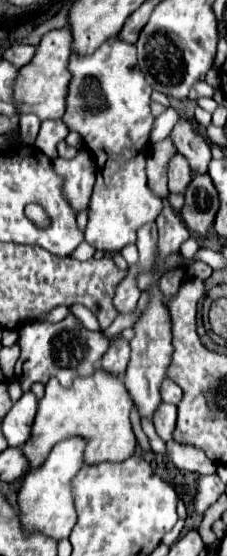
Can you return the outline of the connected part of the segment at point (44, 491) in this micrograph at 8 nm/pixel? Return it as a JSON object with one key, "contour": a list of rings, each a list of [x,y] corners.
{"contour":[[[65,438],[63,442],[55,444],[53,450],[49,452],[47,460],[31,470],[25,478],[23,484],[19,488],[19,510],[21,510],[21,524],[23,528],[29,532],[39,530],[45,536],[51,536],[55,540],[61,538],[69,538],[75,522],[77,522],[77,514],[75,514],[75,502],[73,502],[73,494],[71,494],[71,478],[75,478],[75,474],[87,466],[83,462],[85,456],[85,446],[87,440],[85,438]]]}

